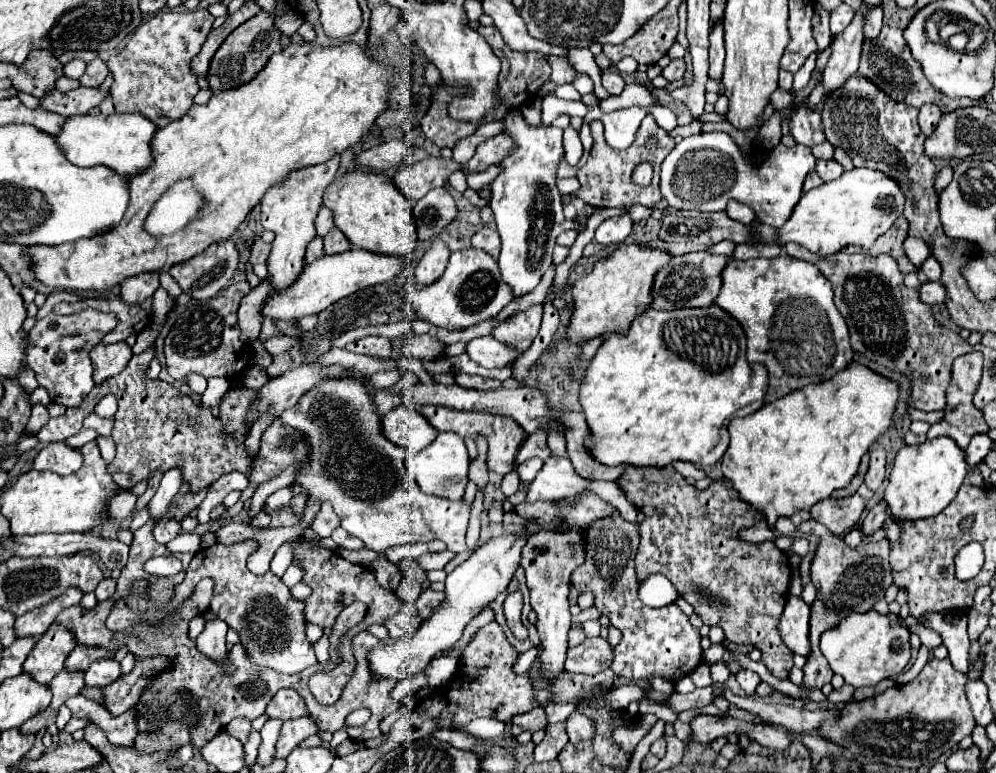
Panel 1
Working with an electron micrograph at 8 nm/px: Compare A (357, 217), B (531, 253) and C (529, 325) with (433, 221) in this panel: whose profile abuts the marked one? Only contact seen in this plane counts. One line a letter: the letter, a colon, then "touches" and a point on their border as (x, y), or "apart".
A: touches (414, 222)
B: apart
C: apart

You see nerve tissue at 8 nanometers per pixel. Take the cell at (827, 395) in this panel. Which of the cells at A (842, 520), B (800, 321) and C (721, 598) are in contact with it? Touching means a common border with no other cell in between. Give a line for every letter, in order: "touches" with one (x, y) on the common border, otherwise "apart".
A: touches (818, 501)
B: touches (810, 383)
C: touches (750, 503)

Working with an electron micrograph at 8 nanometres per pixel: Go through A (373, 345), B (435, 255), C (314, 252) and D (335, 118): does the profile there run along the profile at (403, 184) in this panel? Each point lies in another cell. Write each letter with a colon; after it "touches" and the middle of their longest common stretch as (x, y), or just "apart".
A: apart
B: apart
C: apart
D: apart

